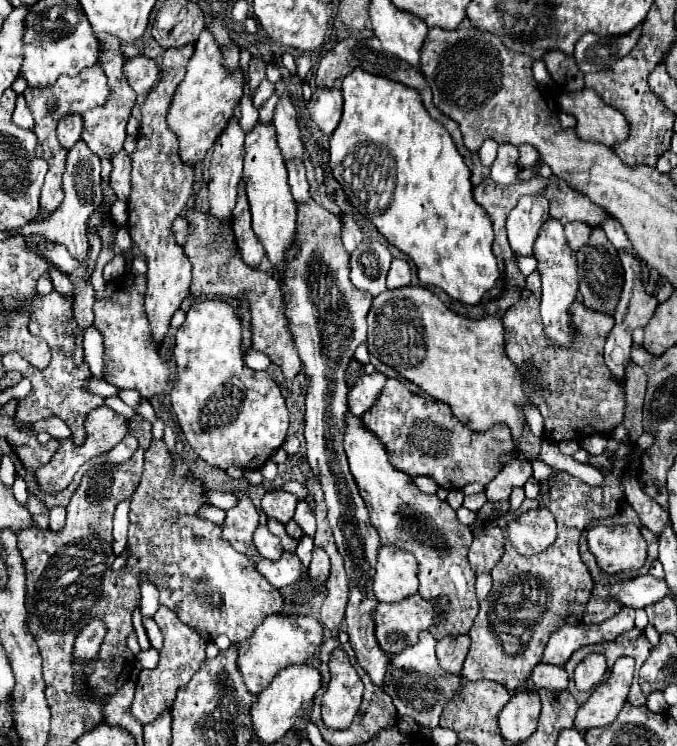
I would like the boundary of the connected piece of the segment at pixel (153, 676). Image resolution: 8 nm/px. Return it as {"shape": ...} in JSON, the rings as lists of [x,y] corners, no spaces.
{"shape":[[[159,607],[159,611],[155,613],[155,621],[164,637],[163,647],[159,651],[159,665],[155,669],[143,669],[139,673],[135,699],[131,705],[131,713],[143,725],[155,721],[163,711],[167,711],[173,705],[177,689],[183,687],[193,677],[193,673],[199,669],[199,665],[205,661],[205,647],[207,647],[205,639],[201,639],[197,631],[181,623],[181,619],[177,619],[177,615],[169,611],[167,607]]]}

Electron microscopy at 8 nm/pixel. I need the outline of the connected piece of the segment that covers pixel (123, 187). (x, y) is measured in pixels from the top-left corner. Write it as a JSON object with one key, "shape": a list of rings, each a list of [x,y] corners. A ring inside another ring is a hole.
{"shape":[[[119,151],[119,155],[113,155],[111,161],[111,179],[109,185],[117,193],[117,197],[127,203],[129,201],[129,191],[131,191],[131,159],[125,151]]]}

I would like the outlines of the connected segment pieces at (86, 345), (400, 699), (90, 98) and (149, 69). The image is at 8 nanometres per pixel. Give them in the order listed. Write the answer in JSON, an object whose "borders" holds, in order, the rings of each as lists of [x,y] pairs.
{"borders":[[[[89,327],[83,335],[83,351],[85,351],[85,363],[91,369],[91,375],[101,377],[101,367],[103,367],[103,341],[101,341],[101,333],[97,333],[97,329]]],[[[421,631],[419,635],[419,641],[415,645],[409,645],[405,647],[405,651],[397,653],[397,655],[391,655],[389,659],[389,675],[385,679],[385,693],[391,695],[393,699],[393,705],[397,709],[397,715],[399,717],[413,717],[419,725],[423,727],[437,727],[439,725],[439,715],[445,707],[445,703],[449,703],[449,699],[453,699],[453,695],[457,695],[457,691],[463,687],[463,677],[461,675],[449,675],[445,671],[441,671],[441,667],[437,665],[437,655],[435,655],[435,637],[429,633],[429,631]]],[[[95,65],[95,67],[87,67],[85,71],[81,71],[81,75],[77,75],[77,77],[65,77],[65,75],[61,75],[61,79],[55,85],[45,87],[45,89],[31,89],[31,87],[27,87],[23,95],[27,99],[27,107],[31,109],[31,113],[35,117],[35,135],[37,135],[37,139],[41,141],[41,145],[45,149],[43,151],[43,159],[49,163],[49,171],[45,175],[45,183],[41,187],[41,195],[39,195],[41,213],[53,213],[61,205],[61,201],[63,201],[61,175],[65,171],[65,159],[67,159],[65,149],[57,141],[55,127],[57,127],[61,115],[65,117],[67,113],[73,113],[73,111],[85,113],[87,109],[101,107],[105,103],[107,95],[109,95],[107,77],[105,77],[103,69],[99,65]]],[[[145,55],[133,57],[123,65],[123,73],[129,79],[131,89],[137,95],[145,95],[151,91],[159,77],[159,63],[155,59],[149,59]]]]}

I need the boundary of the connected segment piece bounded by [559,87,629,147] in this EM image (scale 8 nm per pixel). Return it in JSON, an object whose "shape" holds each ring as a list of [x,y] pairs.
{"shape":[[[585,87],[581,91],[561,93],[559,107],[577,119],[575,133],[579,139],[599,141],[611,147],[617,139],[625,139],[625,135],[629,135],[629,123],[623,115],[611,105],[605,105],[593,89]]]}

